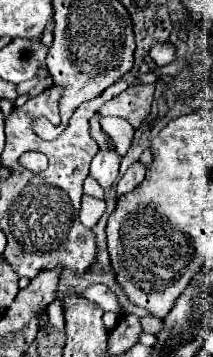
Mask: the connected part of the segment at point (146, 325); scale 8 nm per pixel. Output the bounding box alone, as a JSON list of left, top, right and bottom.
[140,316,164,334]

